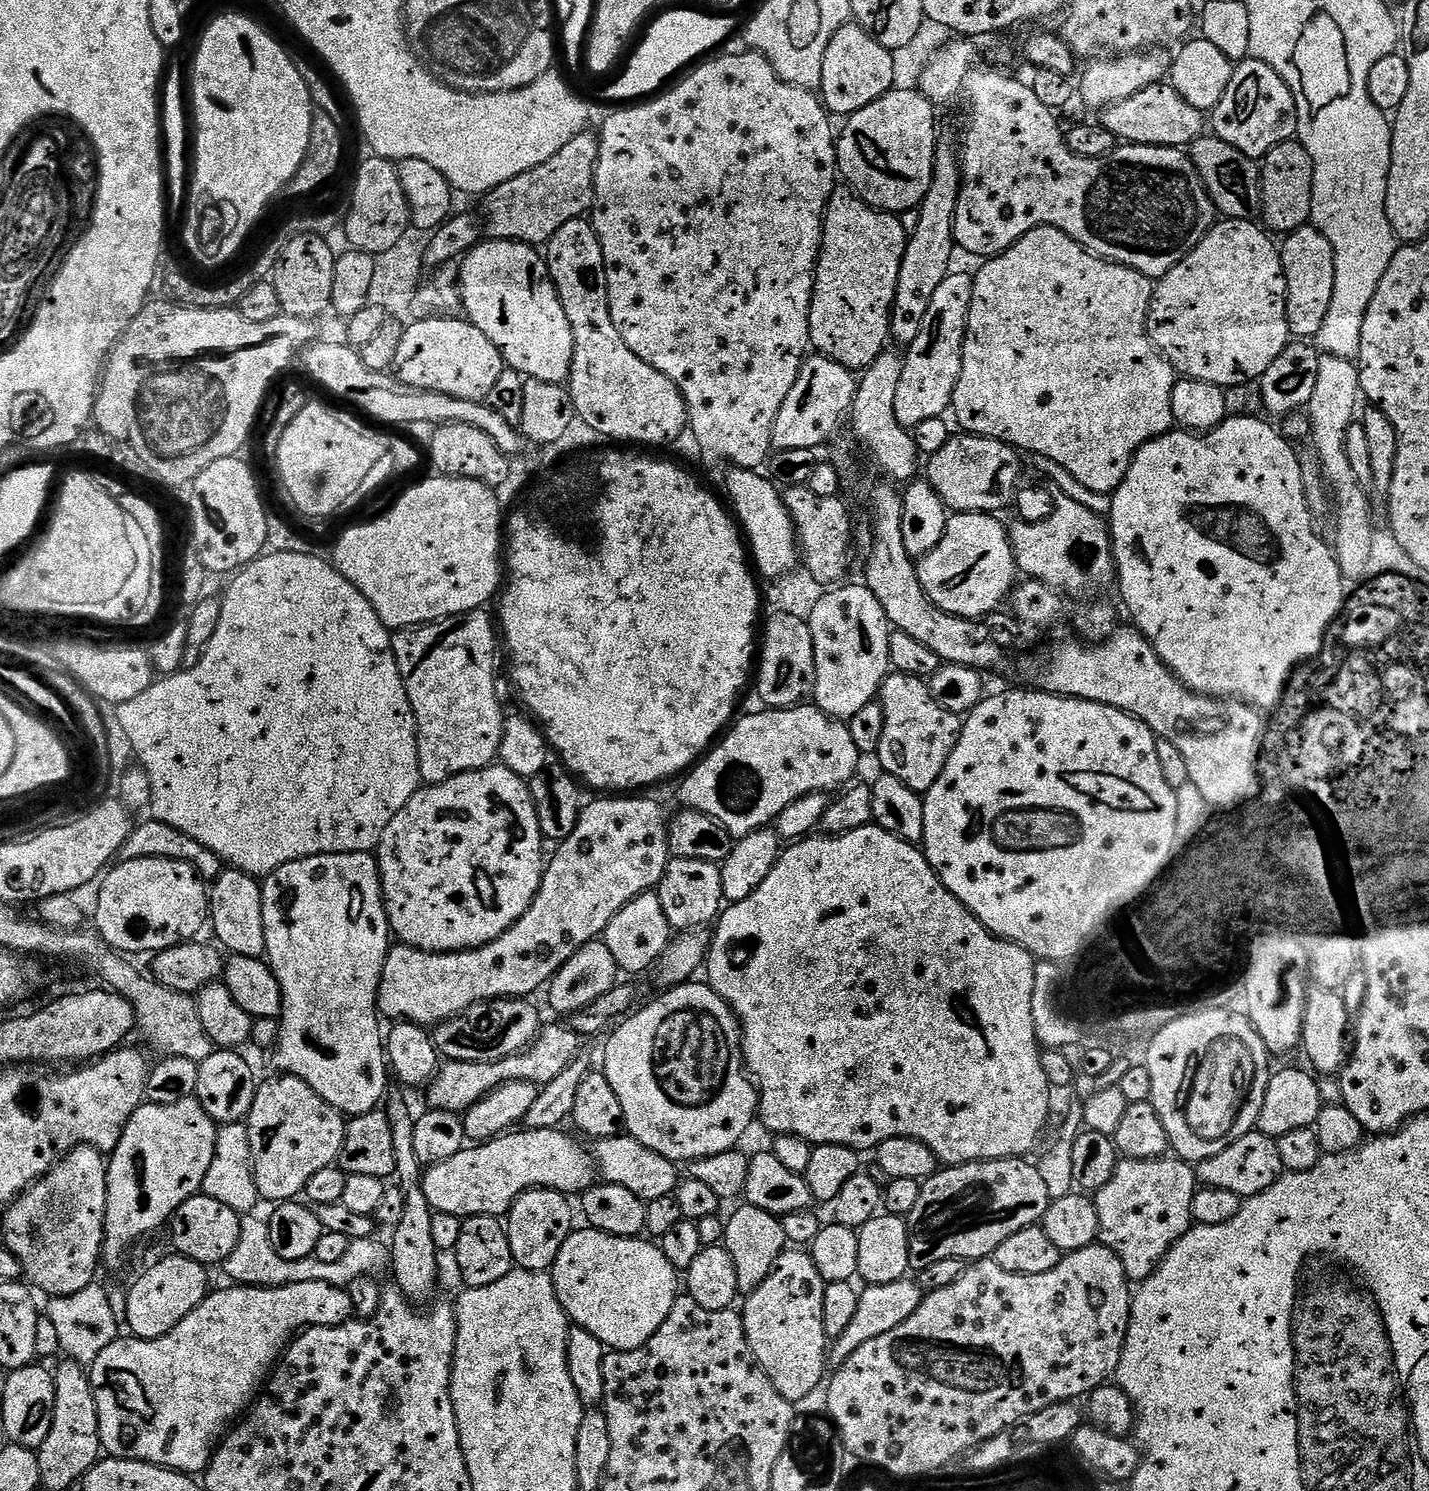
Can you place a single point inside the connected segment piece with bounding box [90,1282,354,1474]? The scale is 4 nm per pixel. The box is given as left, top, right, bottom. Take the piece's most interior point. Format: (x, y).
(168, 1401)

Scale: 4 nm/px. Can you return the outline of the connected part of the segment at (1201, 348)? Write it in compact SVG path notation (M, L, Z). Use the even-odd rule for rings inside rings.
M1221 219L1212 225L1211 230L1202 238L1202 242L1198 242L1198 246L1190 250L1185 260L1178 262L1178 266L1174 266L1170 274L1160 277L1158 283L1153 287L1152 304L1149 306L1148 314L1148 336L1155 348L1169 360L1181 377L1210 382L1223 389L1239 384L1251 384L1259 381L1260 377L1266 374L1266 370L1270 370L1270 362L1274 362L1274 358L1278 358L1278 354L1282 354L1282 350L1288 347L1290 333L1286 322L1286 274L1280 261L1277 241L1274 242L1271 238L1273 239L1259 223L1251 220Z

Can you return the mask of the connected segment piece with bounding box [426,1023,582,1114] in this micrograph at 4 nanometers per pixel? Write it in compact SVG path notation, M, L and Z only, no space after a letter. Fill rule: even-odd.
M563 1023L560 1024L552 1024L549 1028L548 1025L541 1027L540 1035L525 1052L519 1052L518 1055L505 1060L489 1064L479 1064L469 1060L441 1063L426 1088L429 1105L438 1111L463 1114L470 1106L477 1104L483 1096L488 1096L502 1084L525 1080L531 1084L543 1086L554 1082L554 1078L558 1078L558 1074L562 1074L562 1070L566 1070L566 1066L570 1066L570 1062L582 1052L582 1048L580 1048L581 1037Z

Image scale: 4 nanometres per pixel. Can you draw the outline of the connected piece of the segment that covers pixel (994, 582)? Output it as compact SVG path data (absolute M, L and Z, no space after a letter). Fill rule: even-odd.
M986 512L949 515L942 542L930 554L919 557L916 573L924 593L942 610L967 620L988 618L984 616L990 615L1003 600L1005 603L1017 583L1018 569L1009 529L1006 524L1004 528L1000 518Z

